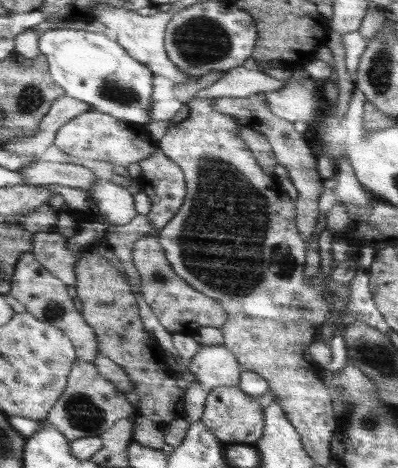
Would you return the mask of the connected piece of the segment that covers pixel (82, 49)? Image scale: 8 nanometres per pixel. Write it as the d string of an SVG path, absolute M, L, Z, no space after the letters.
M48 29L40 36L38 48L49 61L52 77L65 89L66 96L82 100L91 110L104 112L126 123L146 126L154 122L150 117L153 72L134 60L111 34L85 29Z

